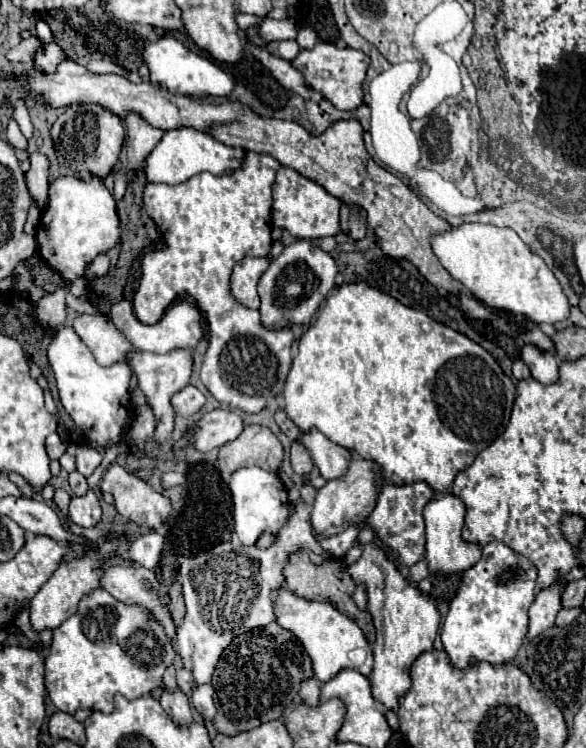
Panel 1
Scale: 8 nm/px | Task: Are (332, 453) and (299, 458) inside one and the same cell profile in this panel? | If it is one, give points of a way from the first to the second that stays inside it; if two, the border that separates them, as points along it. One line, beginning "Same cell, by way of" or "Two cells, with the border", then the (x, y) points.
Two cells, with the border (299, 439), (299, 441), (302, 442), (302, 444), (306, 447), (306, 450), (310, 453), (311, 459), (315, 464), (316, 470)

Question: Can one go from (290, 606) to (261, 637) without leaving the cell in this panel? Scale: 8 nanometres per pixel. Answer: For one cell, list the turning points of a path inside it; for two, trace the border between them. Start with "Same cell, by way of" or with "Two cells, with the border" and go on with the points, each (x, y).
Two cells, with the border (276, 621), (282, 628), (286, 628), (286, 630), (294, 633), (295, 637), (298, 637), (299, 641), (304, 645), (308, 656), (312, 659), (315, 677)

